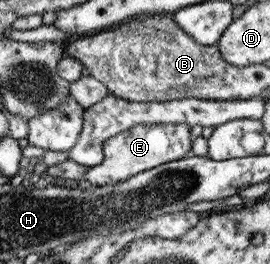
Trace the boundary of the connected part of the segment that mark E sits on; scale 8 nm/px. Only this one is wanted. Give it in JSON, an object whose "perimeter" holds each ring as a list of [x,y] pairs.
{"perimeter":[[[186,124],[133,125],[102,142],[103,158],[100,163],[83,166],[61,156],[53,171],[64,180],[87,180],[92,187],[121,182],[142,170],[189,156],[189,129]]]}

